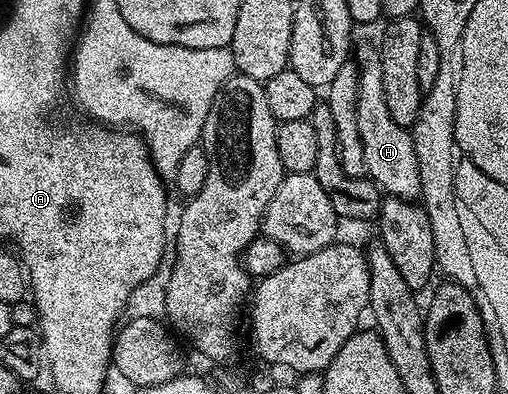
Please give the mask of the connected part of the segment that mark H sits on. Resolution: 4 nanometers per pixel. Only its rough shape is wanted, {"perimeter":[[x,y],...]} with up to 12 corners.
{"perimeter":[[355,47],[366,174],[385,195],[421,197],[418,156],[382,92],[382,56]]}

